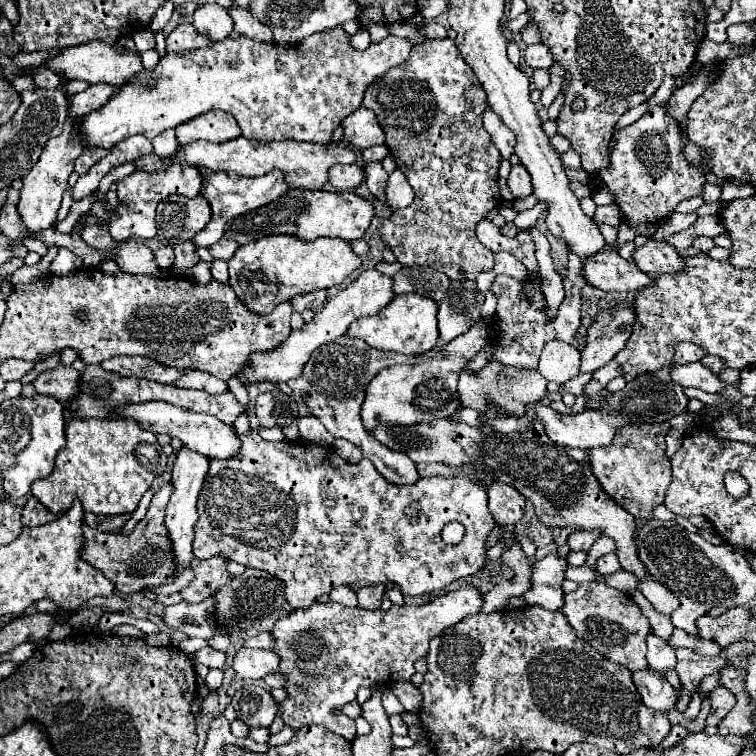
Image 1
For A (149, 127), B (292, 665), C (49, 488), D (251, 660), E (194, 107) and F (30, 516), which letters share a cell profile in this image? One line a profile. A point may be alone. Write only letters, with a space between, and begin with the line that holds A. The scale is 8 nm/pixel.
A E
B
C
D
F

